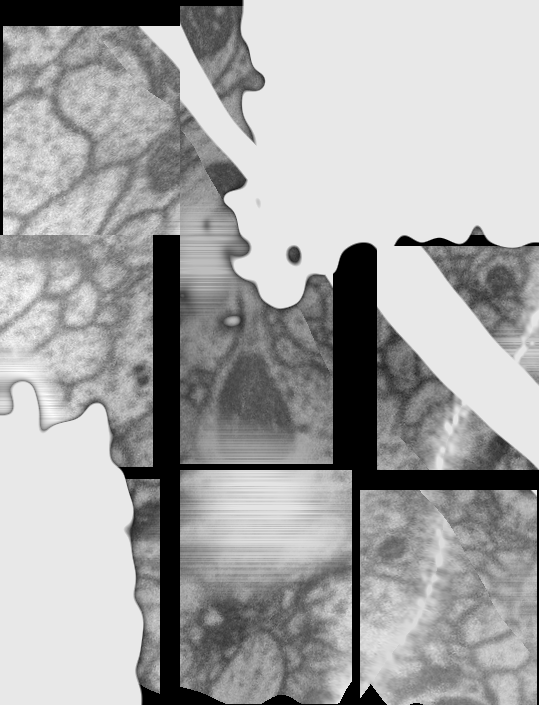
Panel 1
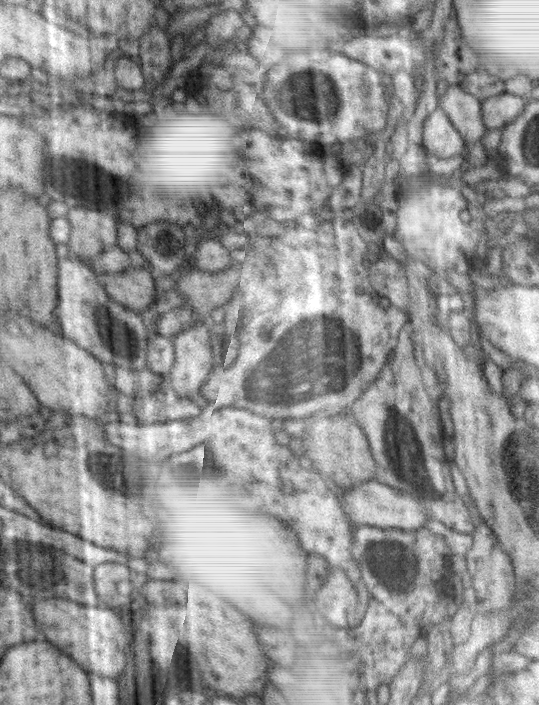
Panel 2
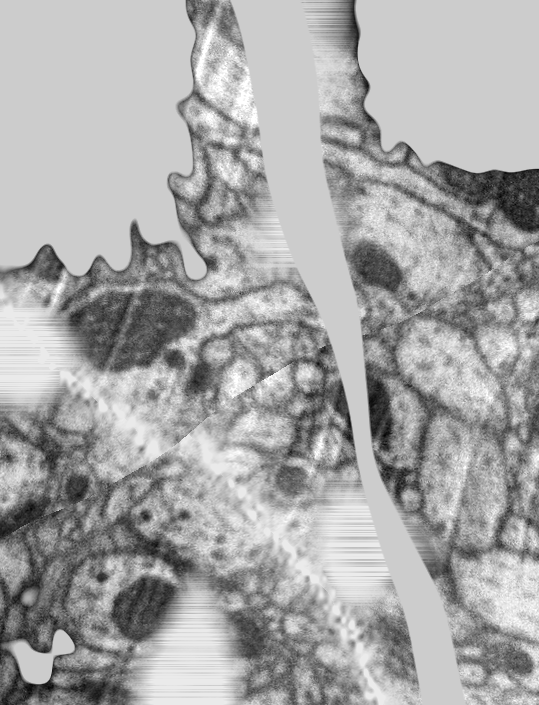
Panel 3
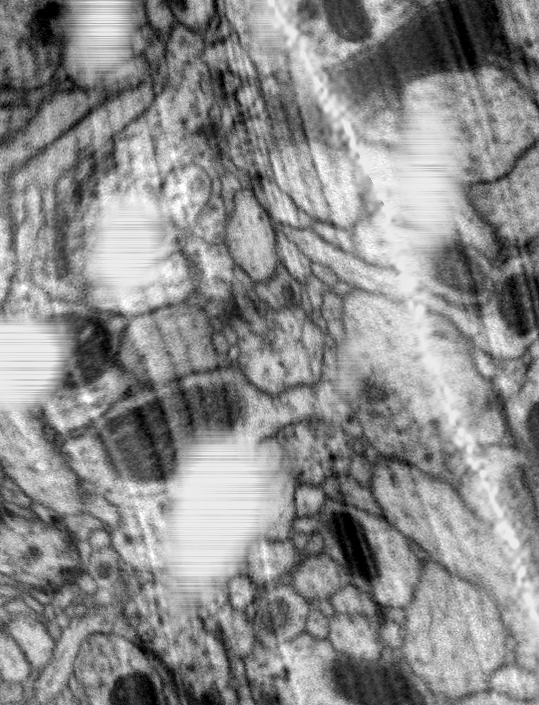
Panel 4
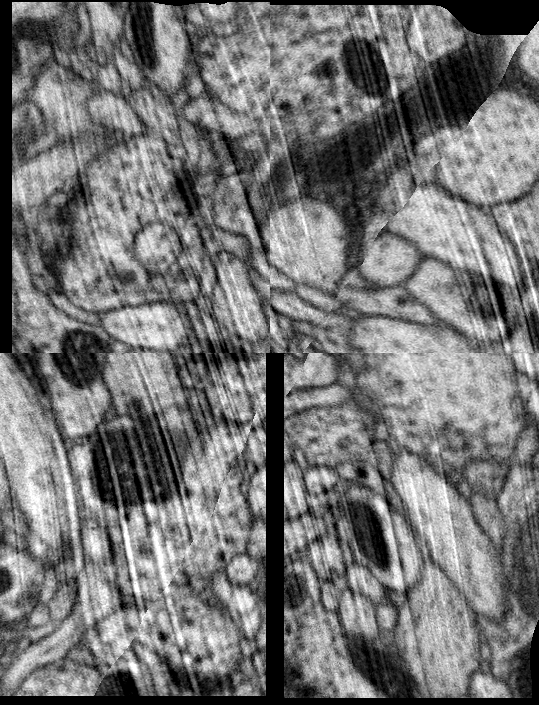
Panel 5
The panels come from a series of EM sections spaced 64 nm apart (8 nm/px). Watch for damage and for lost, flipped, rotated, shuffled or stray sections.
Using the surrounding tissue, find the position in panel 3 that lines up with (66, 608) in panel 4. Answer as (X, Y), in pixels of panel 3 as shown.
(57, 533)

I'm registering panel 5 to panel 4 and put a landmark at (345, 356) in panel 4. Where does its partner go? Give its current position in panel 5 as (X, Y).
(360, 359)

